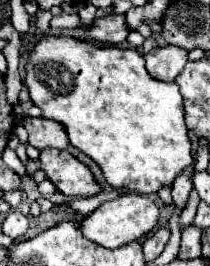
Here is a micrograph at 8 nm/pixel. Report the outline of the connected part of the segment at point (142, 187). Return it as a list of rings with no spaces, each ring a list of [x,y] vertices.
[[[64,33],[46,35],[38,41],[26,63],[26,85],[30,89],[30,99],[42,109],[42,115],[66,127],[70,143],[98,163],[112,189],[144,195],[158,193],[162,187],[172,185],[184,169],[194,165],[180,91],[176,83],[164,83],[148,75],[144,57],[136,49],[96,47]]]

